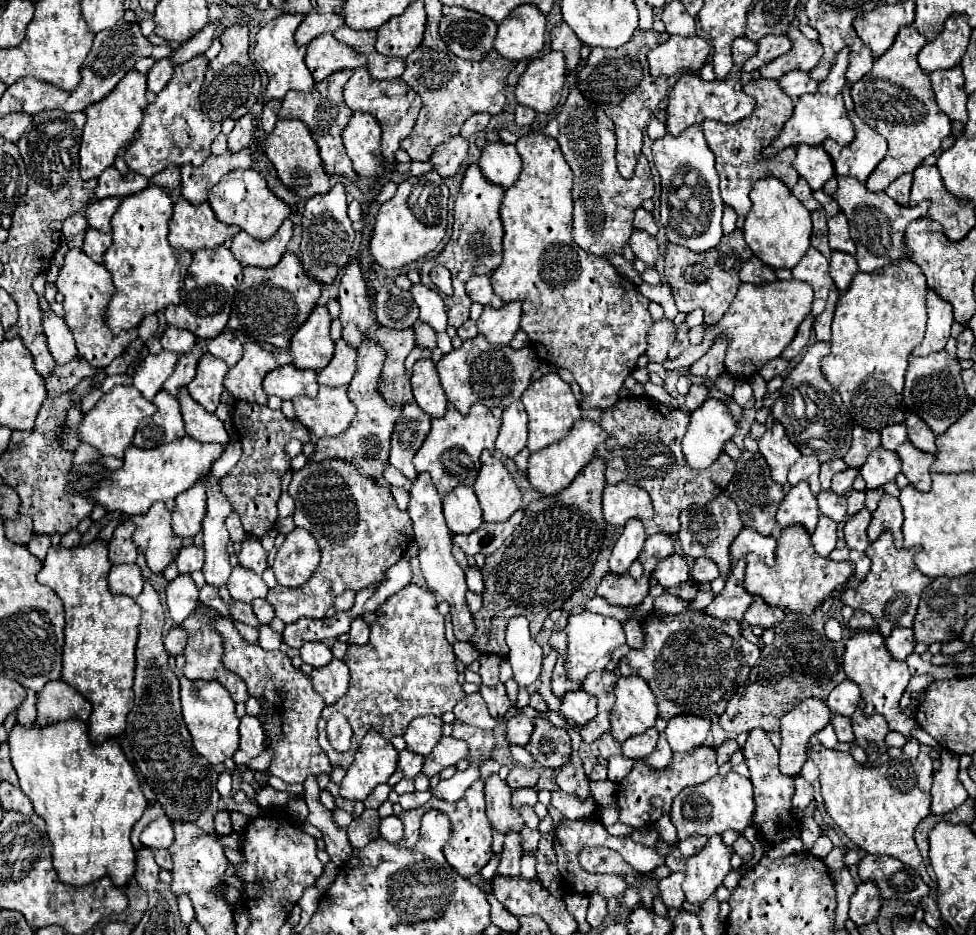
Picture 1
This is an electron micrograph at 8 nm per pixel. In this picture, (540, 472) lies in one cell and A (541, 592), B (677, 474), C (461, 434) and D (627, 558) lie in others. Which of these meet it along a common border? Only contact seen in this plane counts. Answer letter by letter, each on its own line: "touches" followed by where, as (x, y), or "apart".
A: touches (572, 480)
B: touches (604, 440)
C: apart
D: apart

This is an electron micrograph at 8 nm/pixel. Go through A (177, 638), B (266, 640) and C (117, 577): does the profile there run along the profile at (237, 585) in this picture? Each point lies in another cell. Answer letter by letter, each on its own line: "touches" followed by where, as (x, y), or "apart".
A: apart
B: apart
C: apart

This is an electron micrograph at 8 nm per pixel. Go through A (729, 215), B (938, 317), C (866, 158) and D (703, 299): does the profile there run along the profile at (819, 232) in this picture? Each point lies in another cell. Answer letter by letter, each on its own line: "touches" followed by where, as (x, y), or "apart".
A: apart
B: apart
C: apart
D: apart

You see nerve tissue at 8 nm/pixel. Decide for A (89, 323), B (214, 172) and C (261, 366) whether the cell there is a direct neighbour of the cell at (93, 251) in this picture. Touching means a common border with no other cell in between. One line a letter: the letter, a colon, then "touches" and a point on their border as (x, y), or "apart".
A: touches (90, 257)
B: apart
C: apart

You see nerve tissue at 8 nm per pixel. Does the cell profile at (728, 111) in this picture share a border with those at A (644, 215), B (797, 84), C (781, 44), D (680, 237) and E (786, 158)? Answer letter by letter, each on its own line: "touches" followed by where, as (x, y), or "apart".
A: apart
B: apart
C: touches (750, 57)
D: touches (683, 131)
E: touches (739, 119)

